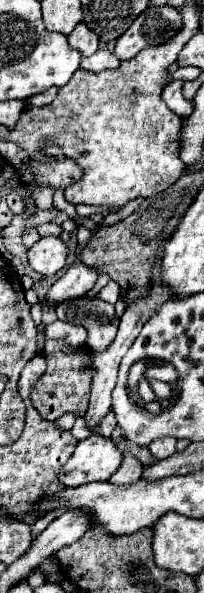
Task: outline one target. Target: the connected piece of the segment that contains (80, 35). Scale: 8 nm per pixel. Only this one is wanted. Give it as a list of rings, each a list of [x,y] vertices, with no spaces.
[[[78,23],[76,27],[74,27],[74,31],[68,35],[68,41],[70,41],[70,45],[74,47],[74,49],[78,49],[82,55],[92,55],[92,53],[96,53],[98,51],[98,47],[100,47],[100,39],[96,39],[96,33],[90,29],[90,27],[86,27],[86,23]]]

